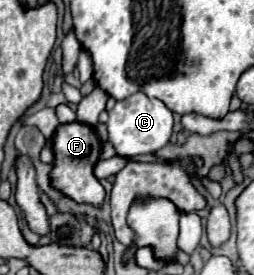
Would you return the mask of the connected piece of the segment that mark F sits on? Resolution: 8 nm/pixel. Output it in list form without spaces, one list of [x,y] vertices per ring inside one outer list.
[[[78,121],[64,123],[54,131],[52,151],[54,151],[54,163],[50,169],[50,185],[76,203],[102,207],[106,199],[106,189],[102,187],[100,179],[94,175],[94,167],[102,151],[102,141],[98,139],[96,129]]]

